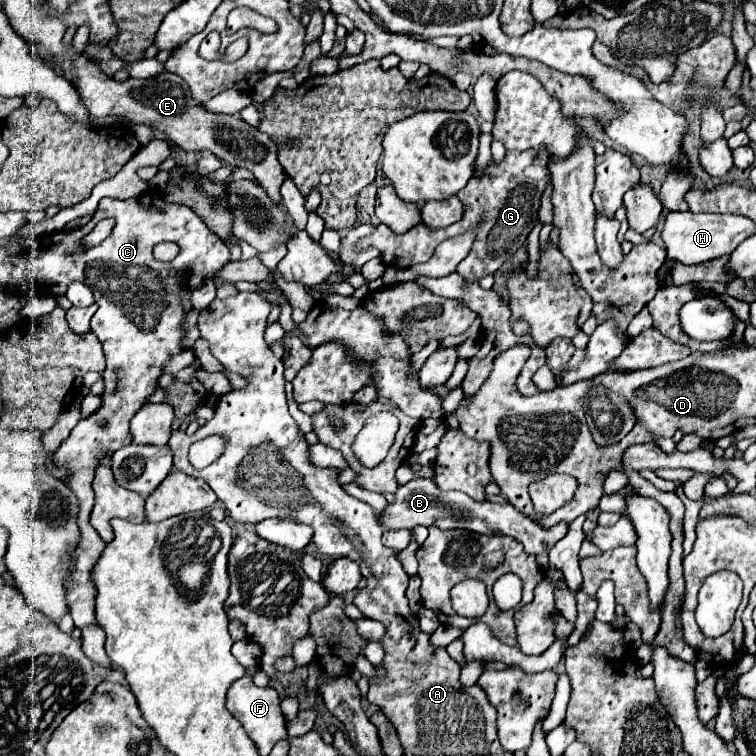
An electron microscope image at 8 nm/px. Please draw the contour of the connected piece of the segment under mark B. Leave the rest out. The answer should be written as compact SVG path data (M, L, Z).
M414 479L406 485L400 485L394 493L394 501L386 505L386 509L378 515L378 523L382 523L384 529L414 529L418 525L424 527L438 527L442 531L446 529L464 529L474 531L480 535L508 535L520 541L530 555L538 555L542 551L550 551L566 533L568 523L562 521L550 529L542 527L534 519L522 515L516 511L510 503L498 505L490 501L474 501L466 493L460 491L440 491L434 483L434 479Z

